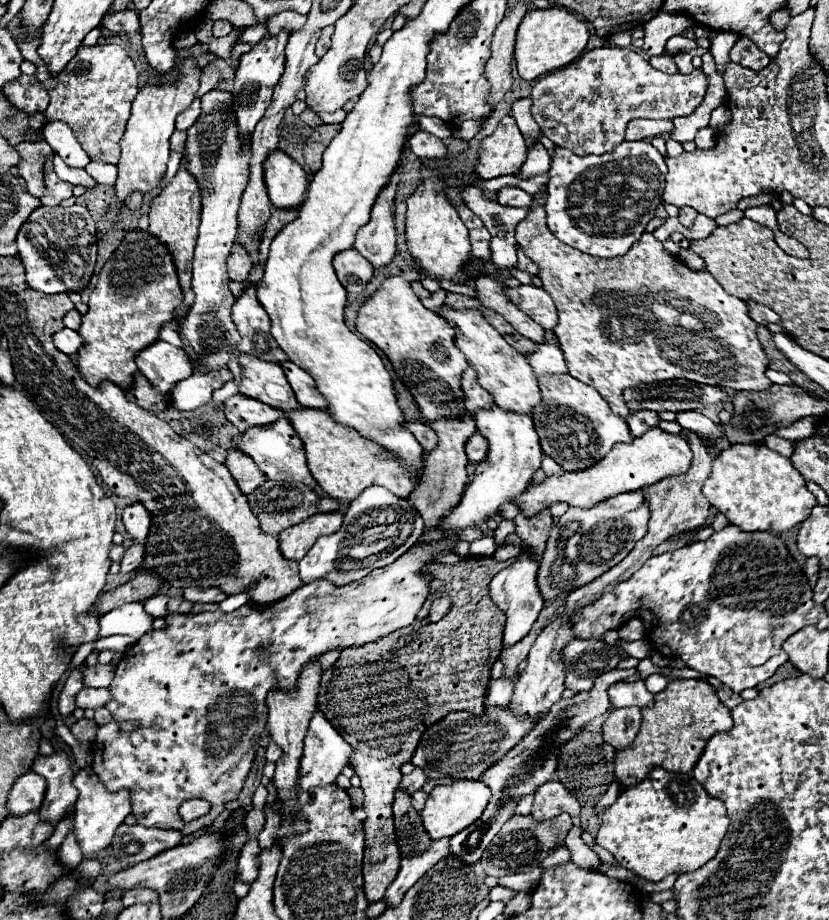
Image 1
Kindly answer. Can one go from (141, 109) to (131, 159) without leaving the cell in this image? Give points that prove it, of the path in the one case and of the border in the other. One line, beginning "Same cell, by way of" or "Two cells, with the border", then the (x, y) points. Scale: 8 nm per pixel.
Same cell, by way of (141, 134)

